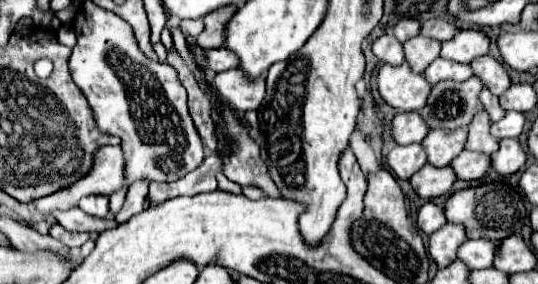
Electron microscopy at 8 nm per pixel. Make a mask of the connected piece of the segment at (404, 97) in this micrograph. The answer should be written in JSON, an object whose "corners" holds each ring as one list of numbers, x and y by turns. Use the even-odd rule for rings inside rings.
{"corners":[[407,62,401,66,383,66,377,74,379,92,387,104,399,112,421,110,431,94,431,84,423,74,415,74]]}

